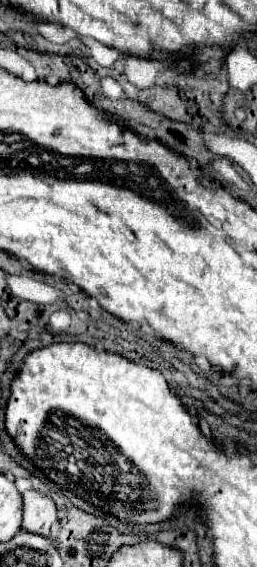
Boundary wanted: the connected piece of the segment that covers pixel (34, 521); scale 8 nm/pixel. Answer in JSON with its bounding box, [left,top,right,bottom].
[23,489,57,535]

